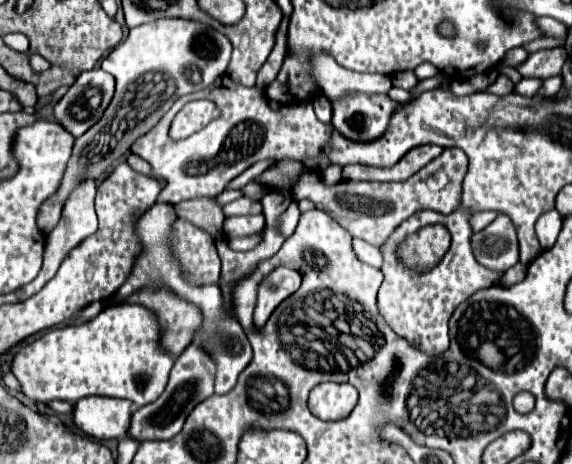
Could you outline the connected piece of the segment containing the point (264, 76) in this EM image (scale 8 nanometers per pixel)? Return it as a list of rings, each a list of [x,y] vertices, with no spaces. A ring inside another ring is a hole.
[[[282,18],[280,28],[278,28],[278,32],[276,32],[274,48],[272,48],[268,60],[264,62],[264,65],[260,68],[260,72],[257,74],[257,87],[267,87],[274,81],[274,78],[278,76],[278,72],[280,72],[280,68],[282,68],[282,60],[284,60],[284,56],[286,56],[286,52],[288,52],[288,50],[286,50],[286,32],[288,32],[288,18]]]

